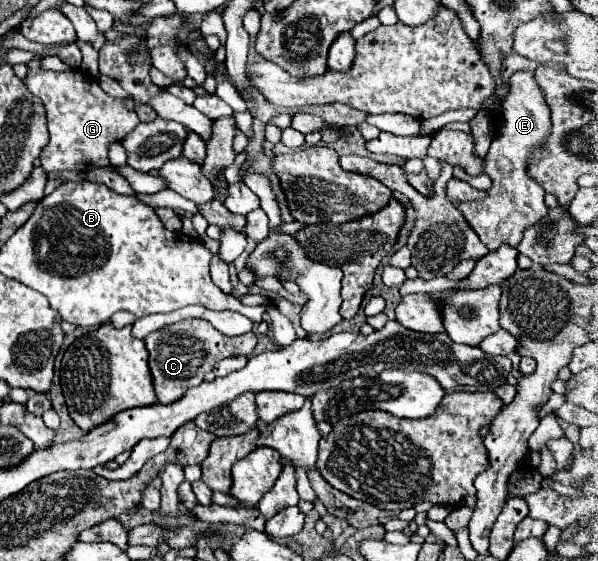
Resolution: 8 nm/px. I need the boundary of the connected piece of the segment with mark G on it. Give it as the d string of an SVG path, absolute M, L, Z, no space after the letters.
M32 58L28 66L26 86L42 100L48 114L50 142L44 146L40 160L46 172L56 170L90 170L96 166L108 166L108 146L124 140L124 136L140 124L136 112L128 112L122 100L112 98L100 86L92 86L92 78L78 72L54 72L44 70L42 58Z

